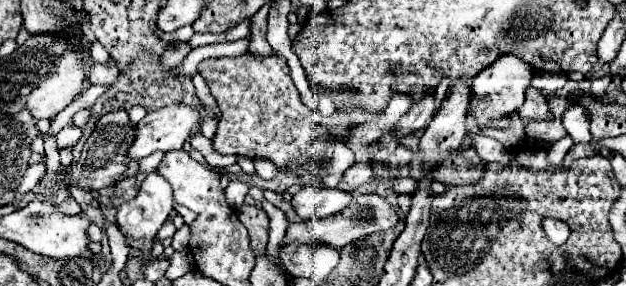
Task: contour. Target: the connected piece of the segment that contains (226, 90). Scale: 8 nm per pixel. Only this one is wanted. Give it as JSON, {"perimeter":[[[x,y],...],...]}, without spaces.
{"perimeter":[[[247,52],[237,58],[207,58],[197,70],[221,110],[219,128],[211,140],[213,150],[219,154],[269,158],[279,168],[297,168],[317,160],[319,154],[339,140],[339,134],[349,130],[343,124],[307,124],[313,112],[303,104],[283,56],[263,58]]]}

